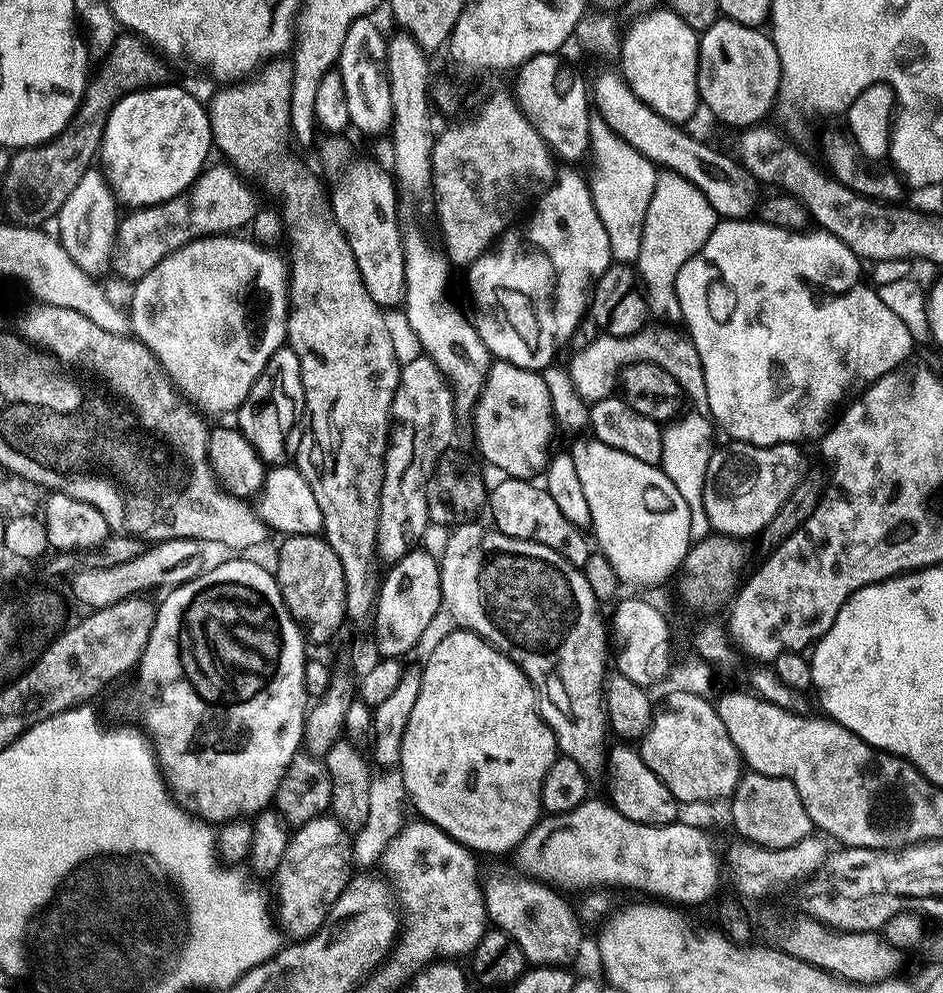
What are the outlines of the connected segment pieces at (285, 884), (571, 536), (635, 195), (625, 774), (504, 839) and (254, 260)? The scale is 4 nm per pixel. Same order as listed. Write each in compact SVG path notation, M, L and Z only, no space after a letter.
M323 814L314 817L314 819L306 822L304 825L297 827L295 831L288 837L288 845L286 846L286 854L282 854L282 862L276 867L274 873L274 879L276 879L276 896L274 892L274 900L280 903L280 916L278 912L278 924L285 933L288 932L292 935L292 938L307 938L312 936L314 933L321 928L327 921L330 910L334 906L334 902L338 902L338 898L344 893L345 888L348 887L349 880L354 875L354 861L353 861L353 837L350 835L349 829L346 828L335 816L331 814Z
M500 478L496 485L491 485L487 493L486 512L492 515L491 523L494 528L503 536L541 544L562 554L562 558L566 558L572 564L584 565L590 553L589 537L585 529L576 528L574 522L570 522L570 518L563 516L562 510L558 510L554 503L554 498L550 498L547 488L539 483L532 483L536 482L531 479Z
M598 114L589 117L588 141L591 159L594 158L594 174L590 176L589 188L610 241L611 256L615 263L635 263L641 252L644 220L650 214L657 186L657 165L614 134Z
M616 742L606 752L606 773L608 772L607 799L626 818L630 818L639 824L653 824L662 827L663 824L677 823L681 805L678 803L677 793L671 792L667 784L663 784L646 766L646 762L640 757L639 751L631 743Z
M455 630L447 634L439 646L435 647L434 654L430 660L422 664L420 672L420 689L418 690L418 702L414 702L414 710L410 713L410 722L406 726L406 734L402 738L402 754L398 771L405 780L407 799L411 807L416 807L425 821L442 829L446 835L452 837L457 843L473 853L480 852L508 852L519 849L520 843L530 834L530 830L538 823L542 816L542 805L540 795L546 774L550 766L556 760L558 749L555 734L549 725L537 711L537 691L533 688L531 681L510 657L505 656L494 645L489 644L477 633Z
M221 234L218 236L204 236L200 240L192 240L186 246L182 246L178 250L171 252L166 258L162 258L162 262L158 262L158 266L154 266L154 270L150 270L150 274L146 274L140 280L135 281L133 287L136 289L132 292L130 328L134 333L135 339L145 344L156 355L157 362L168 373L169 380L200 410L209 408L212 412L235 413L239 409L240 403L250 394L250 390L254 386L254 382L262 374L266 362L270 362L272 355L280 348L285 347L286 344L286 333L288 330L286 305L288 304L289 265L285 261L283 264L272 253L275 251L271 247L257 244L251 238L239 240L240 238L236 234Z

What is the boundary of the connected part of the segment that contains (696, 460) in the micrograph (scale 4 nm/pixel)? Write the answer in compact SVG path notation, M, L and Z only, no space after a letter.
M695 414L677 415L671 422L665 423L661 431L662 450L659 467L663 468L666 478L674 482L674 487L677 488L678 494L682 494L686 506L690 506L690 534L696 542L710 536L702 502L702 490L706 482L706 466L710 466L710 458L714 455L712 432L714 433L713 421L708 416Z

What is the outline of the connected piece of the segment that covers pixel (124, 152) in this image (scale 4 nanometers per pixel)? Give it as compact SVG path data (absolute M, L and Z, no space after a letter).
M153 86L129 92L112 107L112 113L108 115L104 127L104 143L99 151L102 160L104 156L102 168L117 201L121 205L128 204L129 209L161 204L187 192L209 163L208 151L213 151L214 148L207 107L203 103L200 105L186 89L168 87Z

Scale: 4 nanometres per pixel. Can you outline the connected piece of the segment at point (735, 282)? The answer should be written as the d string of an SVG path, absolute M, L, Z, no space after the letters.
M745 218L742 220L725 220L721 219L719 221L720 225L717 228L713 227L709 231L708 237L701 243L700 248L695 254L686 262L686 266L682 266L682 270L678 270L678 278L676 279L676 293L678 294L678 302L680 303L680 315L682 317L682 324L688 327L686 329L686 336L692 341L694 347L697 348L698 357L702 360L702 370L705 371L706 389L707 397L709 399L709 410L711 419L714 421L715 427L720 428L725 432L726 435L732 436L733 441L739 442L741 444L753 444L754 446L770 446L771 444L796 444L801 442L800 440L808 440L811 436L819 437L821 433L825 431L826 425L829 423L828 415L832 411L835 413L837 411L836 403L851 390L852 387L856 387L856 390L863 389L865 386L872 384L878 378L882 378L888 372L895 372L897 368L901 367L905 363L904 360L908 355L911 354L912 349L914 349L914 343L910 336L910 331L907 330L905 323L901 321L882 302L877 289L875 287L866 285L860 281L860 264L862 265L861 257L854 255L851 250L849 250L839 238L834 234L823 230L815 230L816 232L808 232L809 230L801 230L798 232L791 232L785 228L779 228L778 226L770 226L769 224L760 223L759 219L756 218Z

